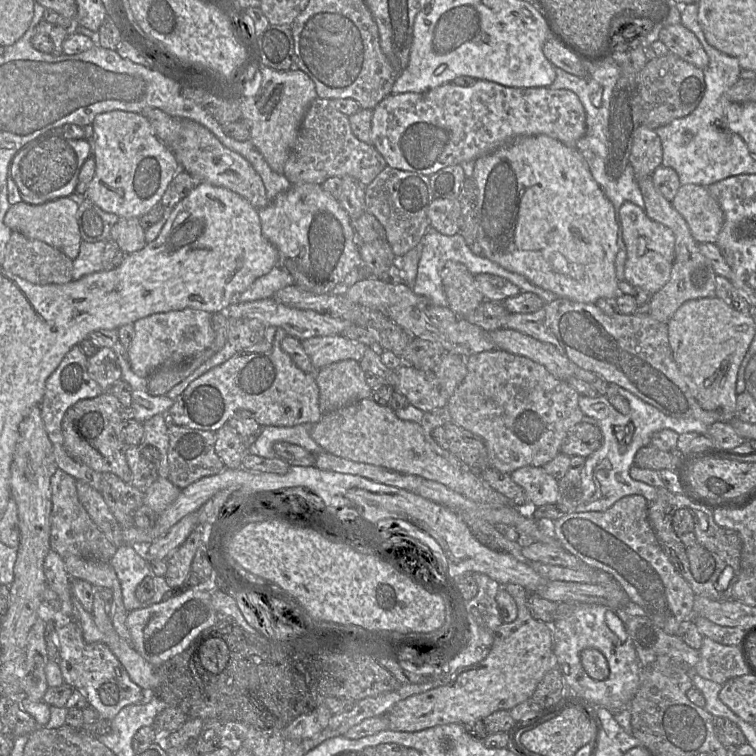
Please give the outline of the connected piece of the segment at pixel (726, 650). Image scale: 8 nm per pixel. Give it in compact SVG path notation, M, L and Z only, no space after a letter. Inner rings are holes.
M704 637L699 651L700 660L694 666L695 672L707 680L723 685L731 678L743 676L749 673L738 646L723 645L708 637Z

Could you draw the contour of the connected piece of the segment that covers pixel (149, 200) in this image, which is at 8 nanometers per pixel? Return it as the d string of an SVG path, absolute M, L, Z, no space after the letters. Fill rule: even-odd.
M112 110L99 113L91 123L95 173L83 197L119 218L139 218L157 205L180 170L173 152L155 135L149 121L139 113Z

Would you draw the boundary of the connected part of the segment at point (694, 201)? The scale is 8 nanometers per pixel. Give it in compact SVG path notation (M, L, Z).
M681 185L672 205L686 220L698 243L716 243L724 223L724 214L706 187Z

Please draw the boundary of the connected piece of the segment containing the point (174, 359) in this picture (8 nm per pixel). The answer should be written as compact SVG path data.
M185 308L155 313L135 321L134 337L127 349L132 371L148 378L161 367L182 364L209 348L215 338L211 317L206 311Z

